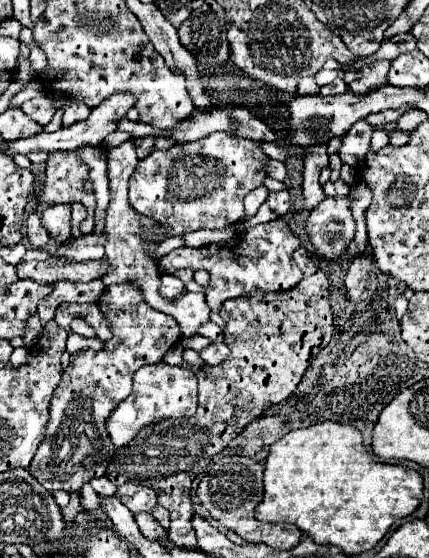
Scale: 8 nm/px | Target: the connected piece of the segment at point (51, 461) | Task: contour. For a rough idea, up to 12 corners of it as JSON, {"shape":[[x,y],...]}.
{"shape":[[135,283],[97,305],[113,337],[71,355],[29,465],[51,493],[105,475],[107,417],[181,339]]}

